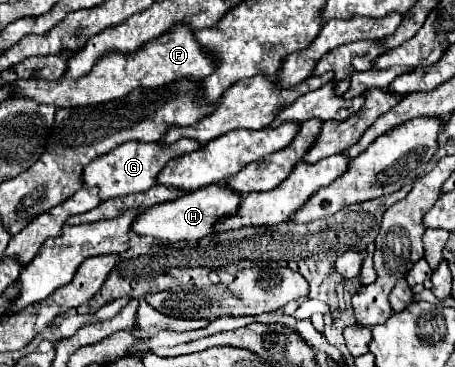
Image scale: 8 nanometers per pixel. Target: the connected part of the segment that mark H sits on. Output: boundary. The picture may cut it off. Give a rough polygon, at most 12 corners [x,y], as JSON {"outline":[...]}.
{"outline":[[206,185],[138,215],[132,231],[198,241],[238,213],[242,195]]}

